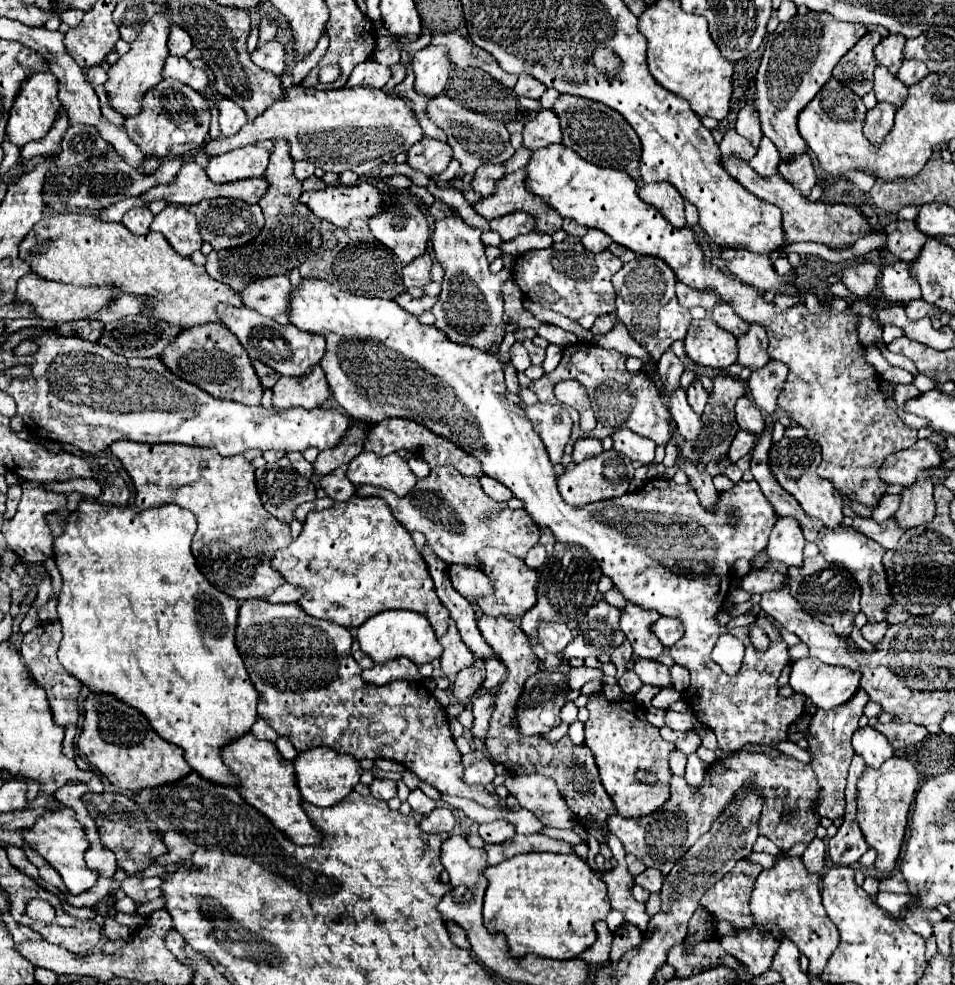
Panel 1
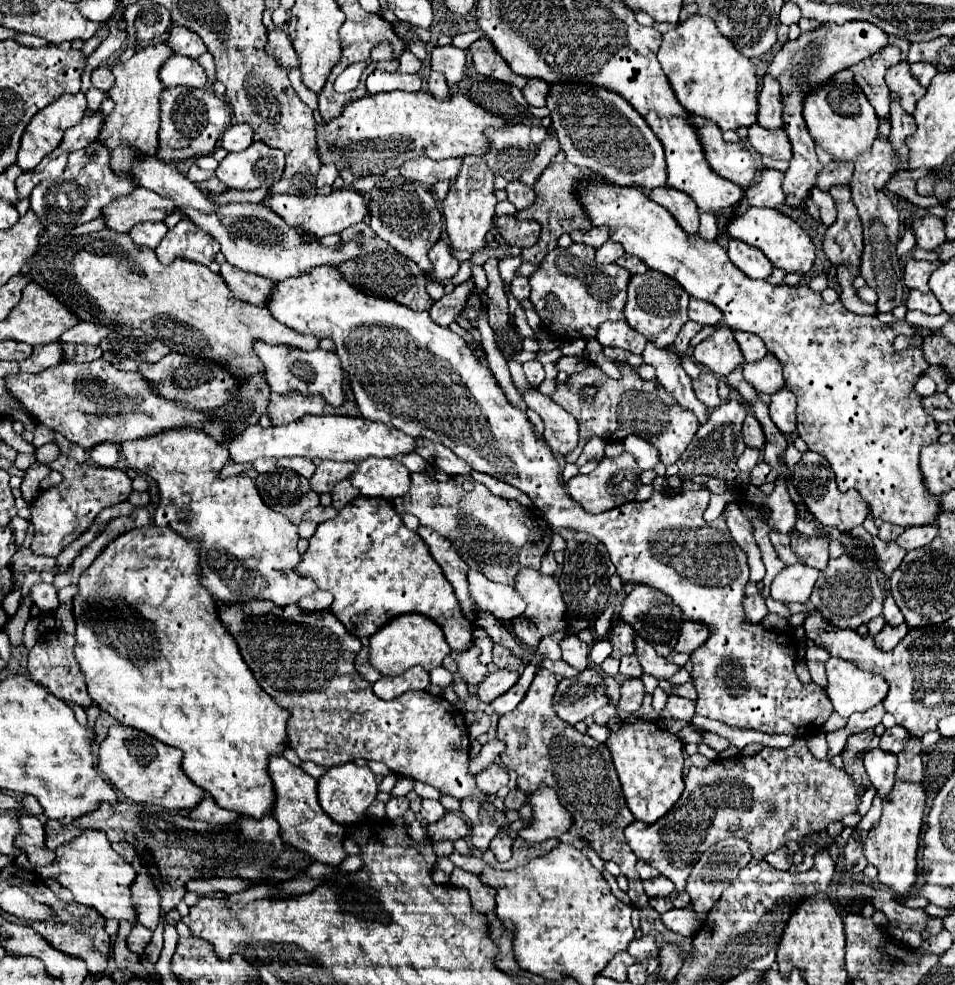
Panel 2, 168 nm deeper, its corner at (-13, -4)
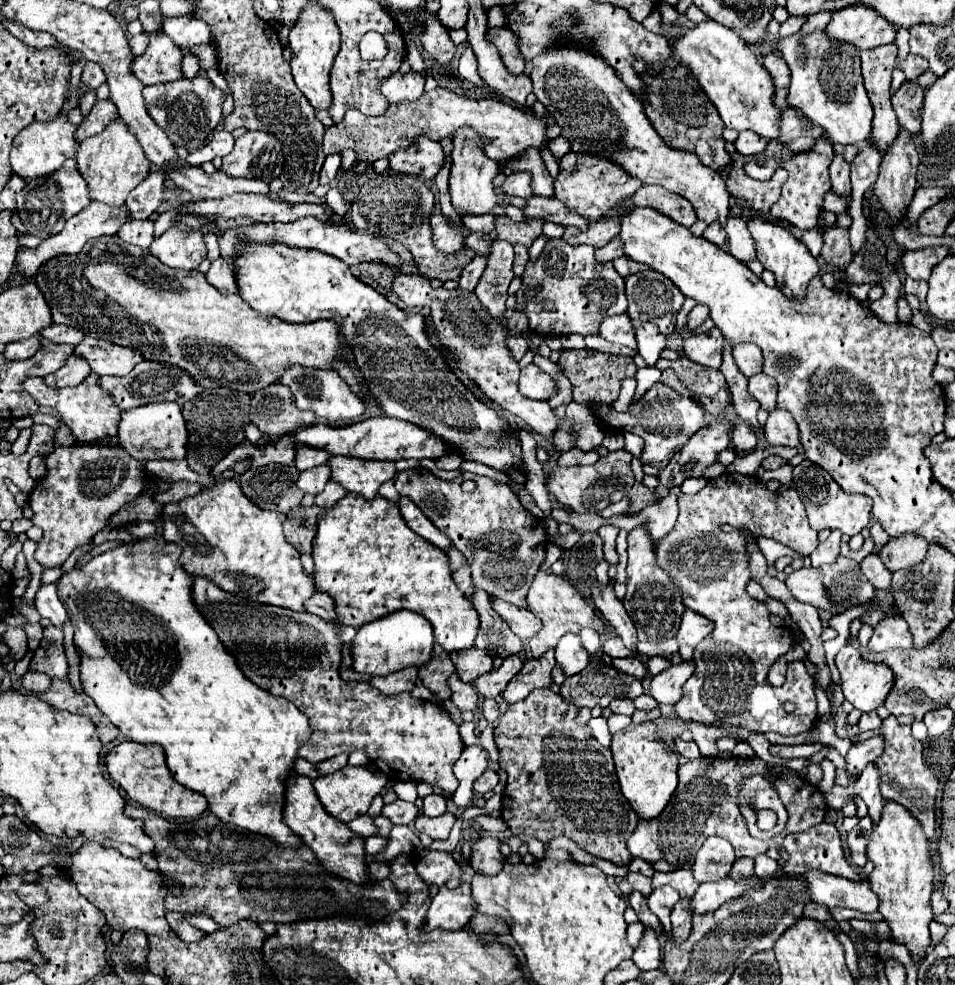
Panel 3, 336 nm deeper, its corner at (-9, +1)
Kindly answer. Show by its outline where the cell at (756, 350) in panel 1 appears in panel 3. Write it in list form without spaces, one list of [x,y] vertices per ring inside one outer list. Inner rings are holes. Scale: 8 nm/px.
[[[757,373],[749,377],[749,393],[761,403],[763,409],[771,411],[777,399],[777,383],[773,381],[773,377],[767,377],[765,373]]]

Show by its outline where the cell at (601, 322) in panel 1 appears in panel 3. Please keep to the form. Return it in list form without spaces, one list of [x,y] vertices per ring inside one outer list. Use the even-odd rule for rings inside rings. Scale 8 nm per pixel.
[[[623,313],[623,315],[613,315],[613,317],[605,317],[601,327],[599,327],[599,335],[605,337],[611,343],[619,343],[625,345],[633,351],[637,351],[637,339],[635,339],[635,327],[631,323],[631,319]]]

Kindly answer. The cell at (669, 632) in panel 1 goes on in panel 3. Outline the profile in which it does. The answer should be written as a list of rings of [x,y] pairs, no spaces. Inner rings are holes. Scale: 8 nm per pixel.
[[[685,609],[681,627],[677,631],[677,643],[697,647],[711,631],[713,631],[713,623],[709,619],[693,613],[691,609]]]

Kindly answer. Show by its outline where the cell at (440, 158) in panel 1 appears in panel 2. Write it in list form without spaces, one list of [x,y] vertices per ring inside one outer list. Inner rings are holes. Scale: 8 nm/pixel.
[[[425,156],[407,160],[399,172],[409,182],[421,182],[425,186],[433,186],[441,180],[457,178],[457,170],[461,166],[461,158],[447,158],[447,160],[429,160]]]

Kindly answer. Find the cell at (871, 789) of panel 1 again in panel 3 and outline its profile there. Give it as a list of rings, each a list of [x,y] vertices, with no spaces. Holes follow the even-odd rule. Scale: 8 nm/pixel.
[[[885,801],[881,821],[873,827],[867,841],[867,859],[873,861],[875,869],[869,873],[871,889],[879,895],[879,913],[891,927],[891,937],[907,945],[913,961],[919,961],[931,945],[929,923],[931,913],[931,891],[933,891],[933,861],[929,855],[927,837],[921,823],[895,801]]]

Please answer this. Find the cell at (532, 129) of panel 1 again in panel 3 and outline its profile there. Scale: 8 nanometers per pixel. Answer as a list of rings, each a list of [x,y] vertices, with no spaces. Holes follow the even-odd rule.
[[[517,173],[517,175],[509,175],[501,187],[503,193],[509,195],[517,195],[517,197],[531,197],[533,189],[531,189],[531,175],[529,173]]]

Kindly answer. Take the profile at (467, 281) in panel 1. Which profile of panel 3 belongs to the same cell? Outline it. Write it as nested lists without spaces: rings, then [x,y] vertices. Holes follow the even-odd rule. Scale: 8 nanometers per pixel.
[[[461,129],[461,133],[453,139],[453,151],[451,151],[451,175],[449,175],[449,191],[453,199],[453,209],[457,213],[471,213],[481,215],[489,213],[497,205],[497,193],[493,187],[493,179],[499,173],[499,163],[489,159],[483,153],[483,143],[487,143],[485,137],[473,133],[471,129]]]

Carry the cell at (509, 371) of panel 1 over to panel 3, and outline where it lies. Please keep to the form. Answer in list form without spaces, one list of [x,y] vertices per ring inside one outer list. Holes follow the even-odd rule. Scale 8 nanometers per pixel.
[[[471,231],[469,237],[467,237],[467,247],[473,249],[477,255],[481,255],[481,253],[485,255],[487,249],[491,247],[491,243],[489,243],[489,241],[483,241],[483,233],[475,233],[475,231]]]

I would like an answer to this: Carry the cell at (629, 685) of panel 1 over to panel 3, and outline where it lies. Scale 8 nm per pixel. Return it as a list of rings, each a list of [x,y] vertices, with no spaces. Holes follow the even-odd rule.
[[[613,699],[609,707],[613,713],[621,713],[621,715],[633,715],[635,711],[635,705],[631,699]]]

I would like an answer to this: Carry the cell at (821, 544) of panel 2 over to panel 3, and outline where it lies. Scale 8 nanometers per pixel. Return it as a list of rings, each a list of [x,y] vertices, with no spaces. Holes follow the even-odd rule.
[[[831,531],[831,535],[829,535],[823,543],[819,543],[819,547],[809,555],[813,567],[821,567],[821,565],[825,565],[825,563],[835,563],[837,555],[839,555],[841,535],[843,535],[843,533]]]

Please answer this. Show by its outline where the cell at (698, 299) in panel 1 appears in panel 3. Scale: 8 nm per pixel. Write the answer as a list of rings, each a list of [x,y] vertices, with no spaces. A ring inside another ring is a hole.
[[[695,305],[689,315],[687,315],[687,329],[693,331],[695,327],[699,327],[705,319],[709,317],[709,309],[705,305]]]

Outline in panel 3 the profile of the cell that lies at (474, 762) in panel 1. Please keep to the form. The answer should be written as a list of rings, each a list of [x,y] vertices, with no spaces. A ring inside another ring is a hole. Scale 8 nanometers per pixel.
[[[485,771],[485,773],[475,781],[475,787],[473,787],[473,789],[475,789],[475,793],[485,795],[487,791],[493,791],[497,783],[499,783],[497,771]]]

